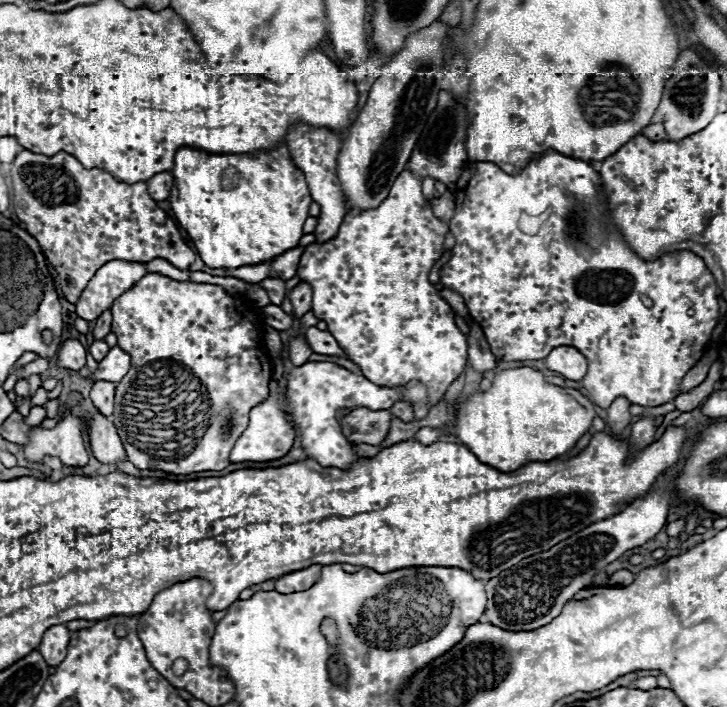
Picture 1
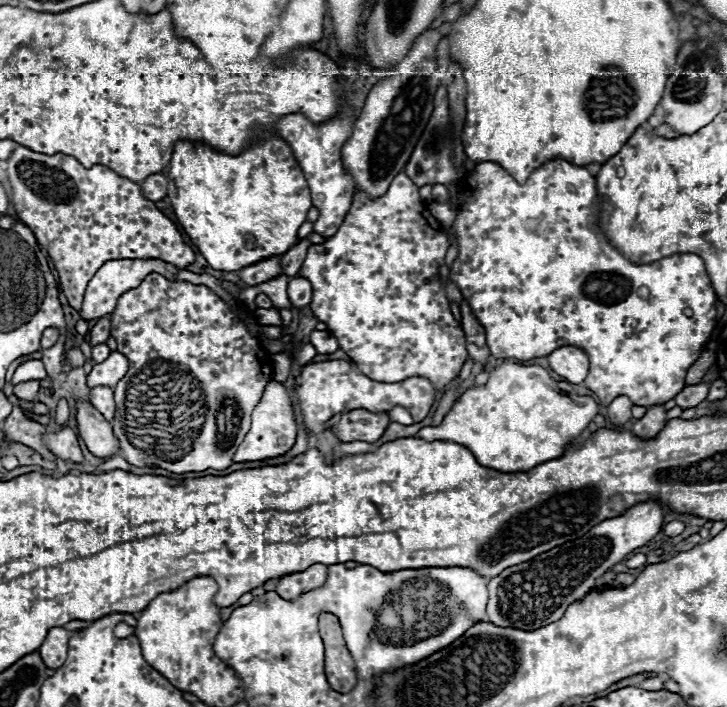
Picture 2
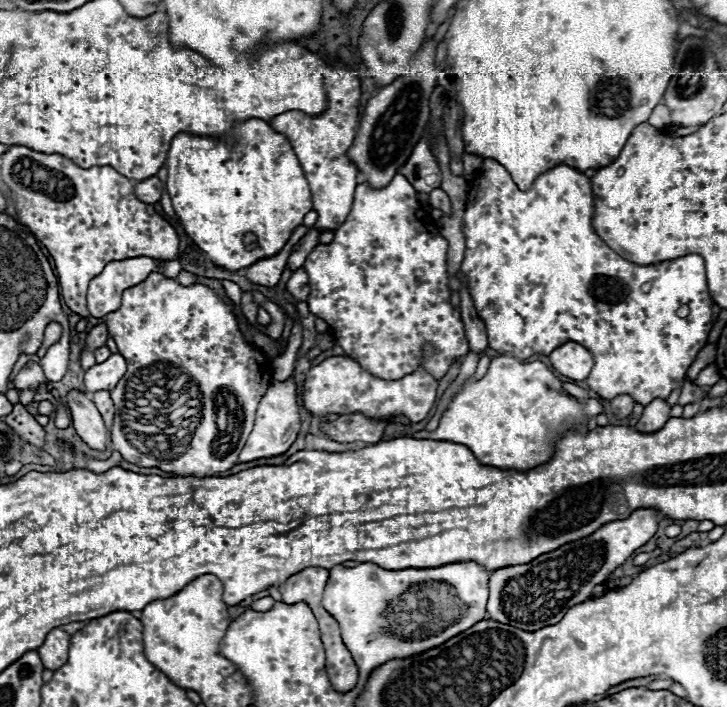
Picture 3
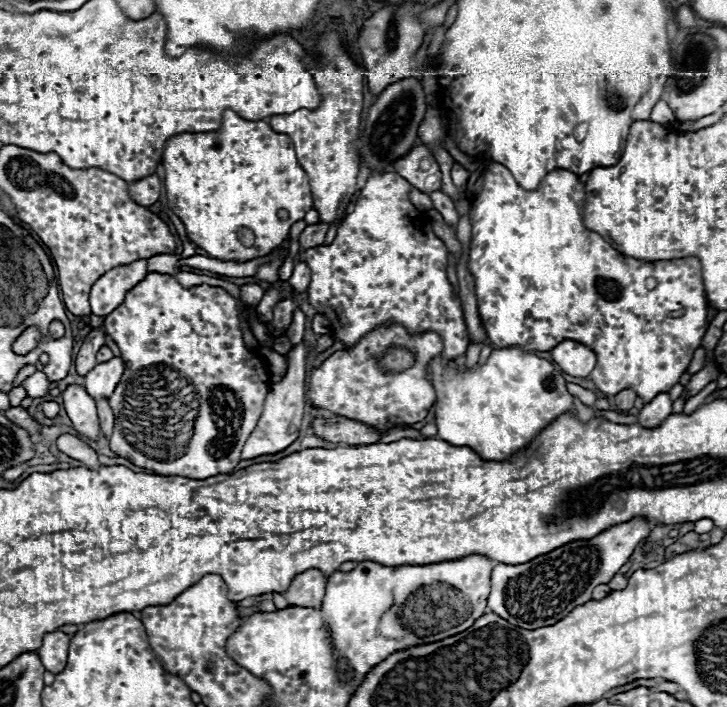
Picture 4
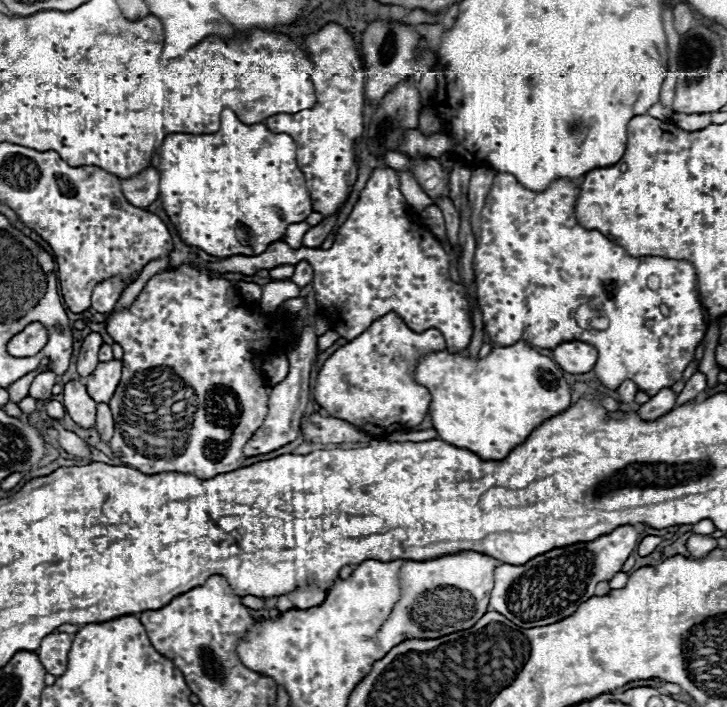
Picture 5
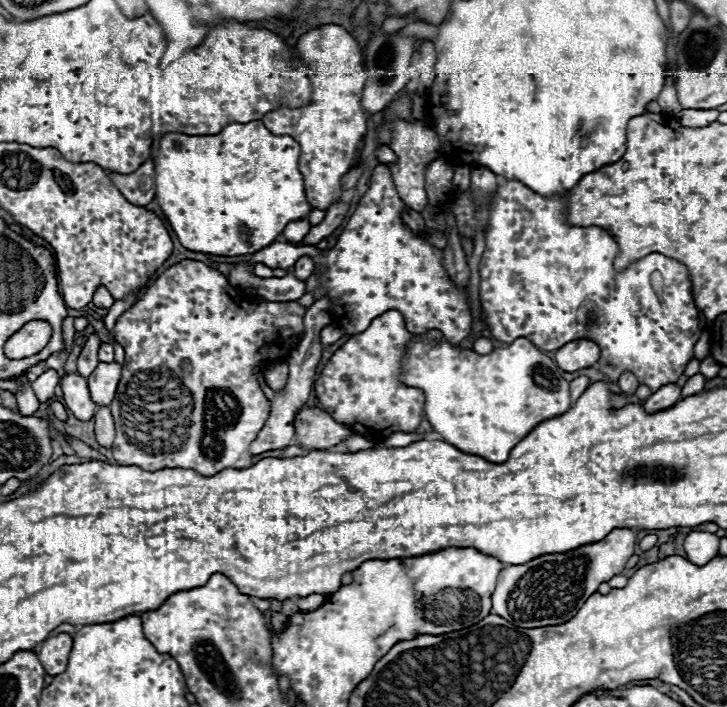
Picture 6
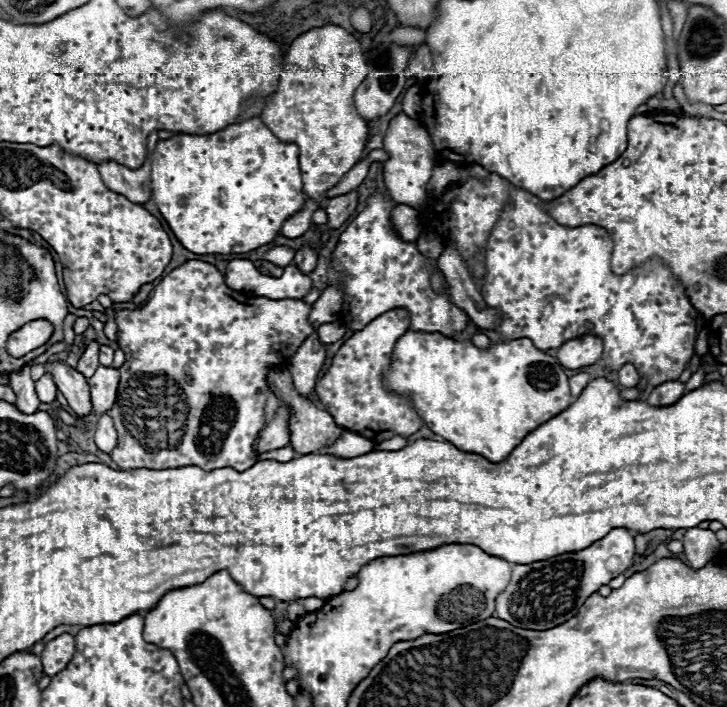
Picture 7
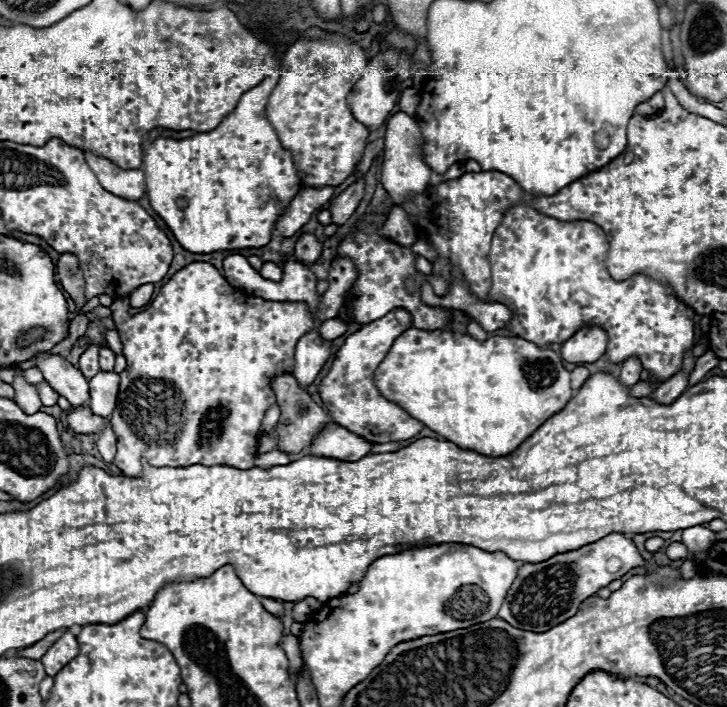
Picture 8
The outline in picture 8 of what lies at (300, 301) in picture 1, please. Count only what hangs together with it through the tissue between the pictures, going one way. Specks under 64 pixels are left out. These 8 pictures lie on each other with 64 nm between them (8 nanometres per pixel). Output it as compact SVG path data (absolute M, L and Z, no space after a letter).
M304 234L304 236L298 240L298 244L296 244L294 258L296 258L298 262L310 266L310 264L314 264L314 262L318 260L320 252L322 252L322 244L316 240L316 236Z

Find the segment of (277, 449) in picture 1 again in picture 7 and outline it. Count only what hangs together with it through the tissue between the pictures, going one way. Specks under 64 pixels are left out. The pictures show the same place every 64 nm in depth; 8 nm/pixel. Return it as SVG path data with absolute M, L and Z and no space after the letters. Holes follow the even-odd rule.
M310 334L298 352L290 358L290 374L292 384L300 396L308 396L314 390L316 376L324 364L326 358L326 344L318 340L318 334ZM284 404L278 406L274 418L268 422L268 426L258 434L256 438L256 452L268 452L276 448L284 448L290 444L290 432L288 432L288 408Z

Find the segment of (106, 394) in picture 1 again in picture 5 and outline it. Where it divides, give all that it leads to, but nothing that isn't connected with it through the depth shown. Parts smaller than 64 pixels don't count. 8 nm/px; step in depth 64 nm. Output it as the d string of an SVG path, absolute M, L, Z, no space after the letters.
M98 404L98 418L96 418L96 430L104 442L108 442L114 434L114 420L108 404Z

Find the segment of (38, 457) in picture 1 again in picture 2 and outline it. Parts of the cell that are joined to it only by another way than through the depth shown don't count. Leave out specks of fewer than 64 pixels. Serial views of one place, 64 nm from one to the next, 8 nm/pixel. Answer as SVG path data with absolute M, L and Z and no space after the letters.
M64 424L58 432L42 434L42 442L54 456L58 456L66 462L82 462L84 460L84 454L78 444L76 428L68 426L68 424Z

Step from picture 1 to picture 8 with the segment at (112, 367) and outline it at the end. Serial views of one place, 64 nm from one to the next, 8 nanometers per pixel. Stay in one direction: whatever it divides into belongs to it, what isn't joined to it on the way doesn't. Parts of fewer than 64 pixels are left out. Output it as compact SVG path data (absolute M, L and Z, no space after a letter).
M100 370L90 380L90 410L96 416L108 418L112 414L112 410L116 408L118 384L120 376L116 372L104 372L104 370Z

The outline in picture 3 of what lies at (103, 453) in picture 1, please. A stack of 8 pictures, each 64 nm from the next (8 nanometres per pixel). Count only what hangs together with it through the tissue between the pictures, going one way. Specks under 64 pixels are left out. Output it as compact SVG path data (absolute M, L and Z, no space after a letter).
M72 390L68 394L68 408L72 412L72 424L78 432L78 436L98 452L104 452L112 442L110 442L110 432L104 426L104 420L100 412L96 410L94 402L88 400L84 392Z

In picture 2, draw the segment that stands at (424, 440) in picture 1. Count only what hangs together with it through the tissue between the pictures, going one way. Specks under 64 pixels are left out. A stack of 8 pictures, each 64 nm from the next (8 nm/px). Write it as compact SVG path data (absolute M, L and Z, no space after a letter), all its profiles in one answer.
M502 362L490 372L490 380L484 386L476 386L466 390L460 400L454 404L454 408L446 414L440 426L426 426L416 436L434 442L434 440L452 440L456 444L462 444L472 450L476 460L482 466L490 466L500 472L520 472L530 470L536 464L554 460L562 456L564 448L586 430L586 426L592 422L592 418L598 414L598 404L590 400L588 406L572 402L558 386L556 380L548 374L548 370L540 366L520 366L512 362Z

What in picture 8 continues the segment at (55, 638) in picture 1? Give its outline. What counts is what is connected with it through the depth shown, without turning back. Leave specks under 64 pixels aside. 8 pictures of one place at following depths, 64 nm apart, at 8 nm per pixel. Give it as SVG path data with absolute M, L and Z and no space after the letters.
M66 632L62 638L58 638L48 652L42 656L42 664L46 668L48 676L56 676L72 658L76 658L78 654L78 642L76 636L72 636L70 632Z

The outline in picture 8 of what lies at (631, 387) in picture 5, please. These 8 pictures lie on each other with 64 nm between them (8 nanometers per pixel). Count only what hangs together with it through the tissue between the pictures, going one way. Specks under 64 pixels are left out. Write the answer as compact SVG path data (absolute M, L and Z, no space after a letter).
M628 358L624 364L622 364L622 372L620 372L620 382L624 386L634 386L638 380L640 380L640 372L642 372L642 366L636 358Z

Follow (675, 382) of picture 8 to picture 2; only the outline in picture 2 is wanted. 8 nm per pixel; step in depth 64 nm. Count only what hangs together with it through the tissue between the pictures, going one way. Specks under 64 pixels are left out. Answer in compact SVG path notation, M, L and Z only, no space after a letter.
M652 406L648 408L648 412L632 426L632 434L642 438L642 440L650 440L654 438L662 428L664 428L664 420L666 420L666 412L662 406Z

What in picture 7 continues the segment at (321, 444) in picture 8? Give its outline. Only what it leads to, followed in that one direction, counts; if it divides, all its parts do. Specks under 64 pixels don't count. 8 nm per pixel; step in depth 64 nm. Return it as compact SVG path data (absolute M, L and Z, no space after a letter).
M346 430L334 444L330 444L326 448L326 452L336 454L336 456L342 456L342 458L354 458L354 456L360 456L360 454L370 452L372 448L374 448L374 442L372 440Z

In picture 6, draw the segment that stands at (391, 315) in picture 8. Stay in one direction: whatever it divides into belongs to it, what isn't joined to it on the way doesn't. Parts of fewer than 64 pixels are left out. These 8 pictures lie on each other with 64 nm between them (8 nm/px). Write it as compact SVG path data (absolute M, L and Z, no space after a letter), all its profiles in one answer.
M396 310L376 318L368 330L352 336L324 366L314 384L322 408L356 434L380 444L394 432L414 432L424 418L424 392L400 382L402 358L414 334L406 330L404 316Z

